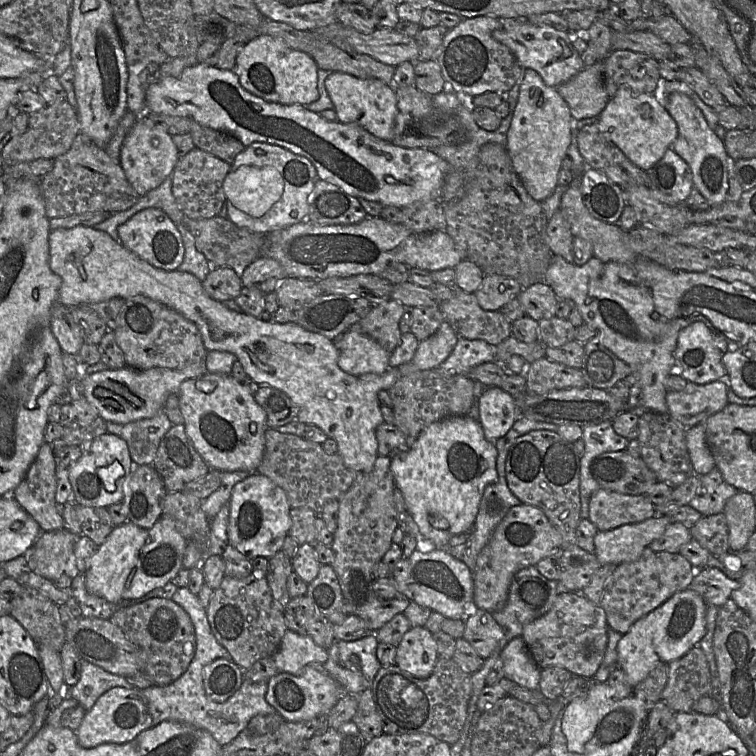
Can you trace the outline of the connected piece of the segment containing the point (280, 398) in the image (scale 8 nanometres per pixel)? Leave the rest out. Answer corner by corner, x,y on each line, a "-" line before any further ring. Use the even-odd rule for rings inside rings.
259,386
253,396
258,405
265,411
270,429
297,420
298,407
284,392
271,386

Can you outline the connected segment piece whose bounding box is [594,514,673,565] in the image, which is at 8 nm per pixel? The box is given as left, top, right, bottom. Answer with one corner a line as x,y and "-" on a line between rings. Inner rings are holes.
656,514
639,523
598,531
594,537
594,554
601,565
634,561
672,522
666,515

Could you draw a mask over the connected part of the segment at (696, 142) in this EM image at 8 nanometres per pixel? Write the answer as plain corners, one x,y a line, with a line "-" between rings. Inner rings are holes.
661,86
653,94
677,123
678,136
672,149
689,165
694,187
711,206
724,203
727,200
732,166
736,161
728,155
723,139
709,126
702,111
689,96
679,92
666,96
666,90

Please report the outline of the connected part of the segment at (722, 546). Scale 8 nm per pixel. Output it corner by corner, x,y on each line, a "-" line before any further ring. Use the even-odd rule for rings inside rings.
723,512
700,518
691,527
691,534
711,554
722,554
728,550
729,531

